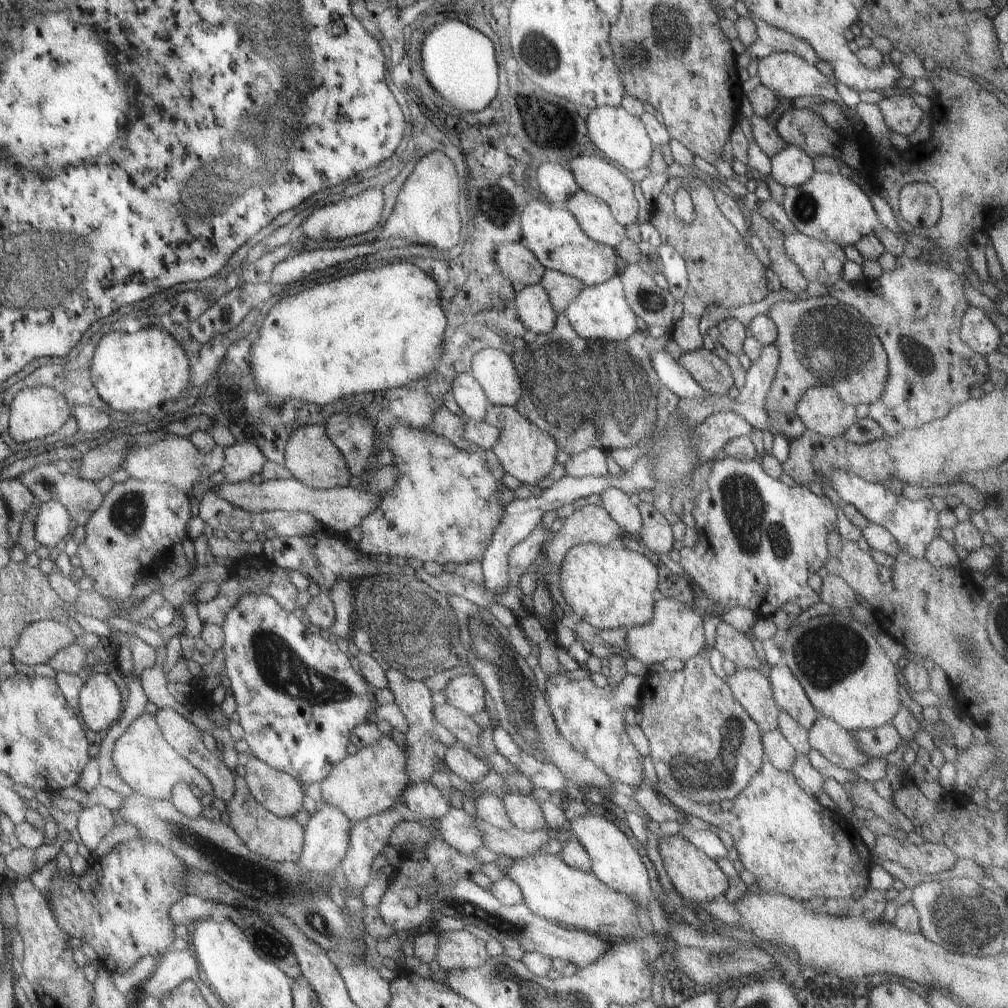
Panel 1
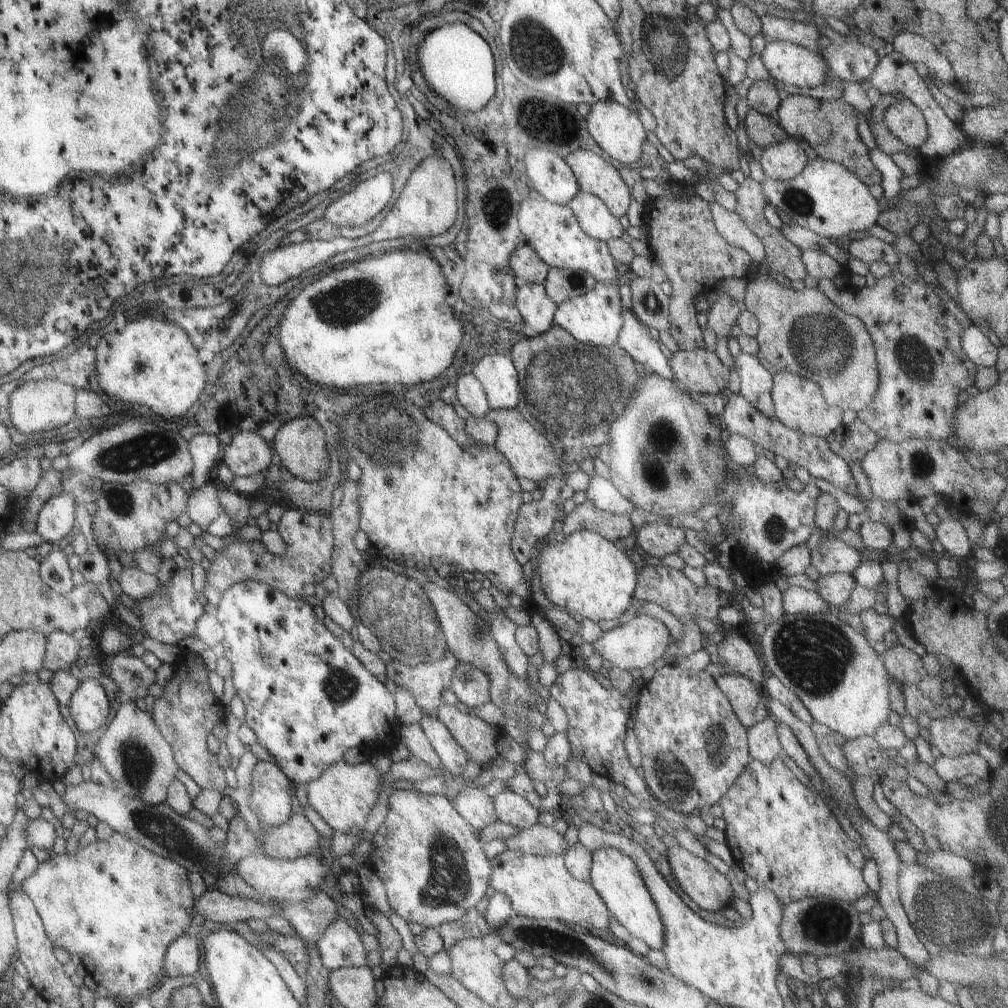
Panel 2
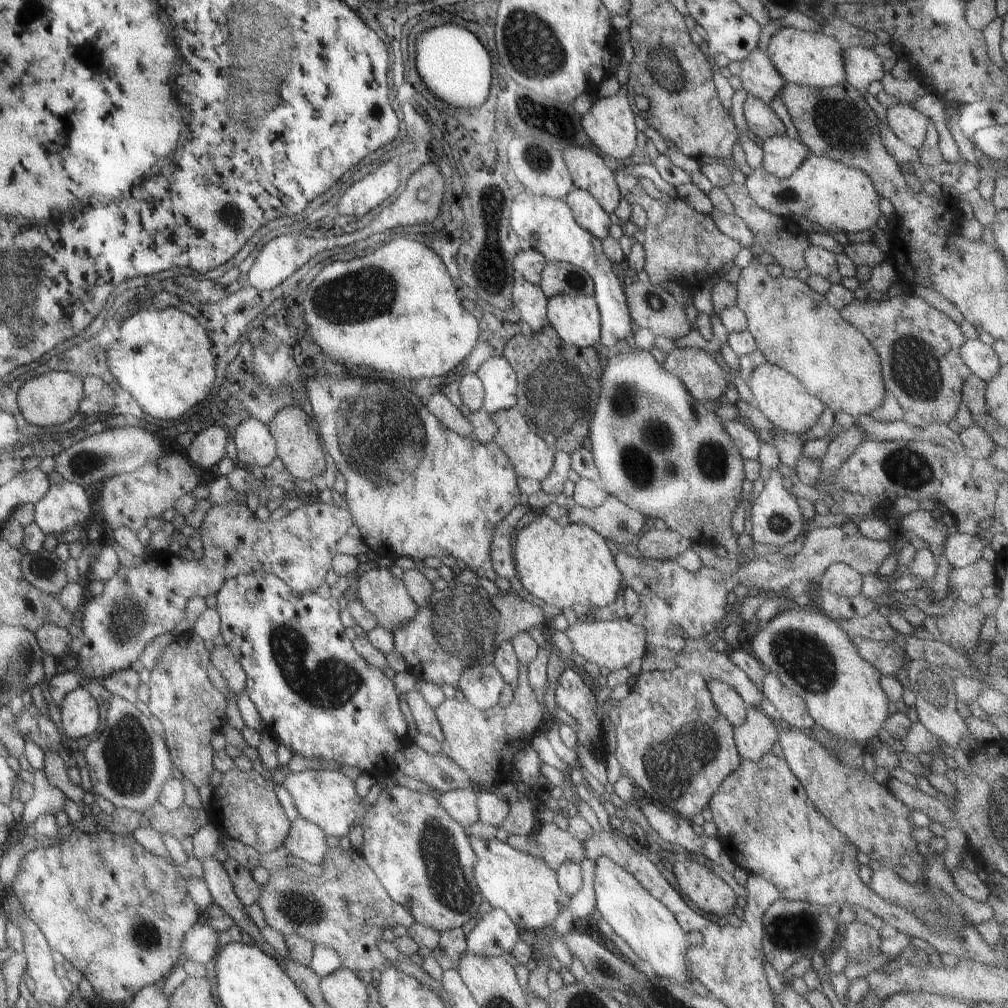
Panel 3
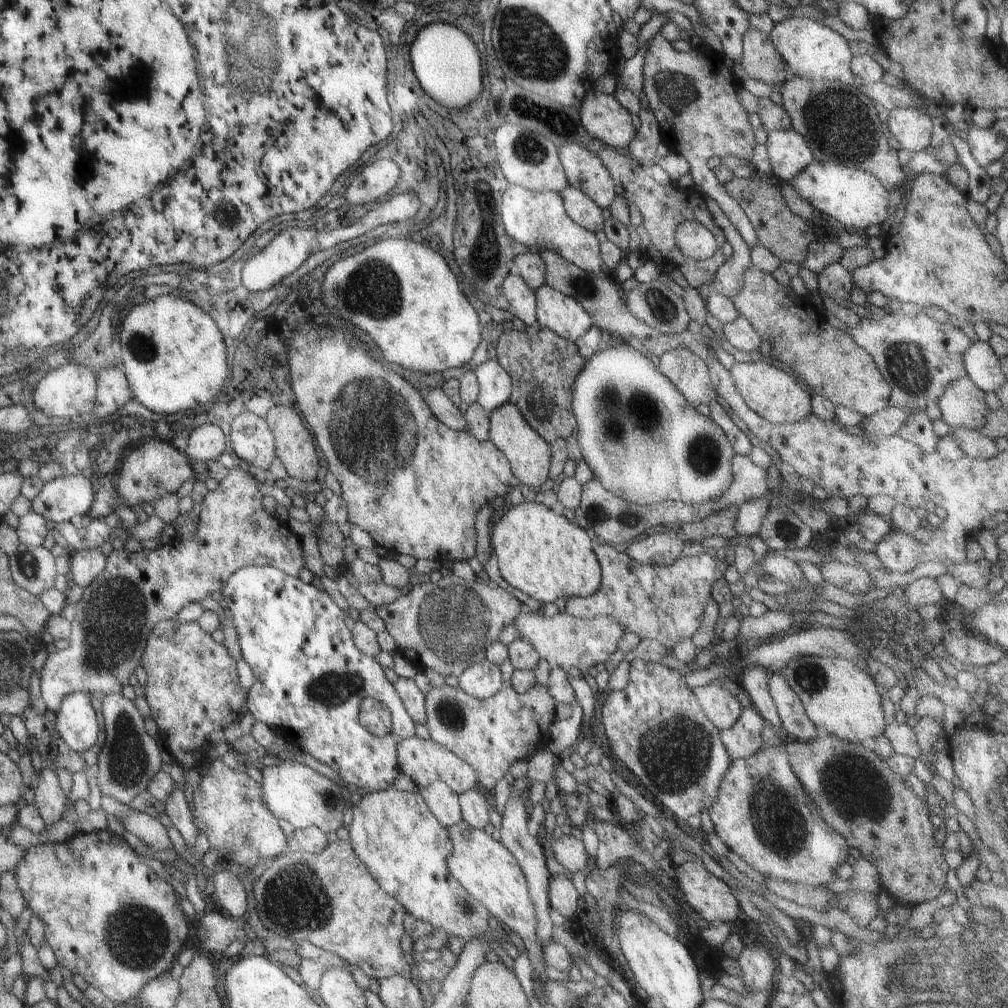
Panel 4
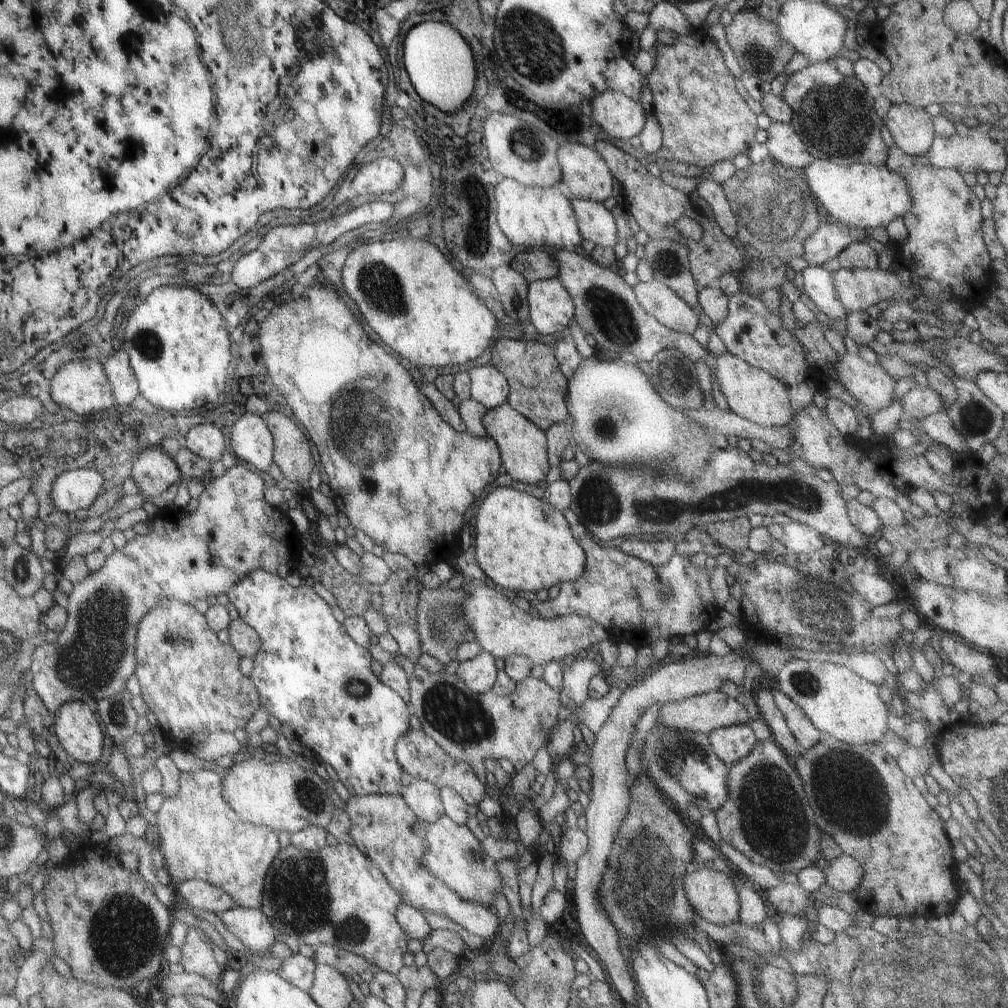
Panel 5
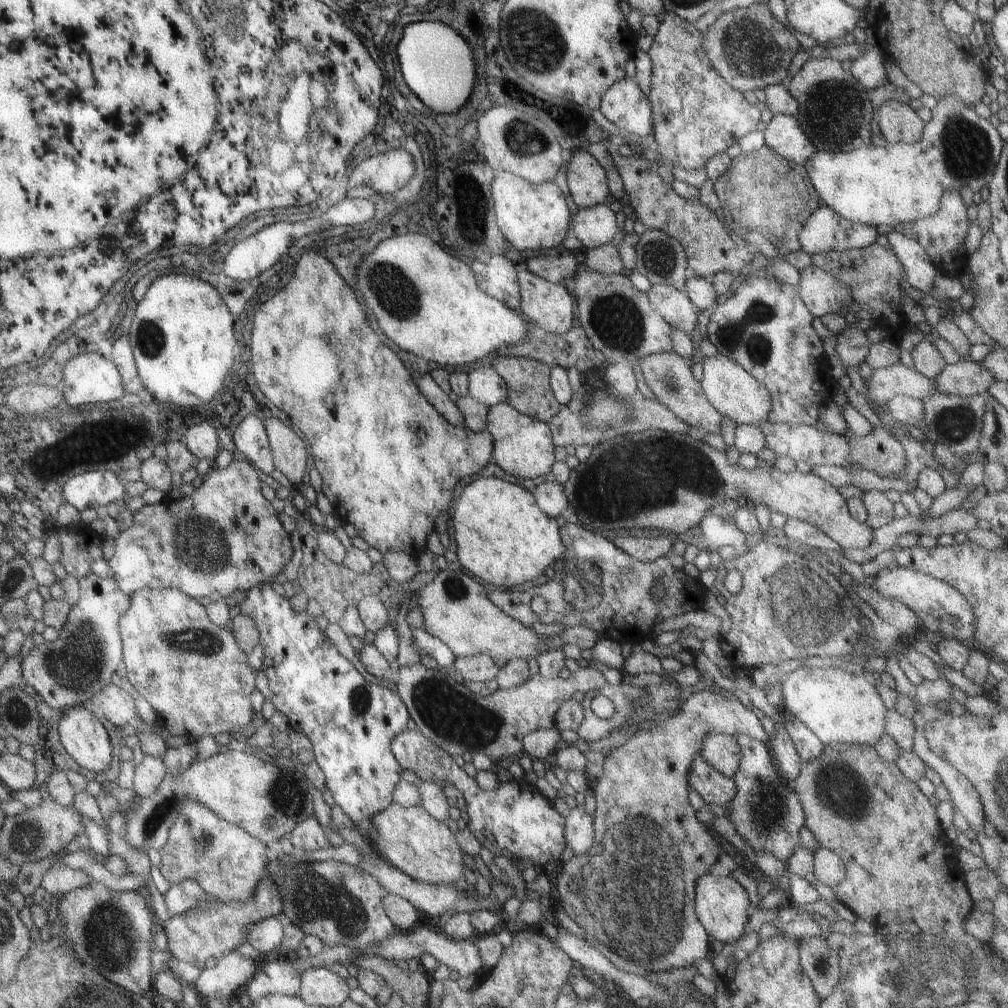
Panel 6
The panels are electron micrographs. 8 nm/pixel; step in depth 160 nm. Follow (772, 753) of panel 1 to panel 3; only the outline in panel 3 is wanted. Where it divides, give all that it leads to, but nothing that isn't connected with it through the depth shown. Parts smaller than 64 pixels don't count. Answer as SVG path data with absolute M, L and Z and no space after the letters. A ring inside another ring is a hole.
M748 706L743 724L733 727L732 739L740 758L755 762L771 750L778 733L778 724L760 708Z

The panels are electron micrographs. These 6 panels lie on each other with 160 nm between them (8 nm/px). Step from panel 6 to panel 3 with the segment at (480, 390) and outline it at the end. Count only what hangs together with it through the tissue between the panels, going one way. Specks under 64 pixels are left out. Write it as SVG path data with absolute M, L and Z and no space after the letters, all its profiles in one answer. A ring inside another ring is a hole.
M502 354L484 360L474 373L482 384L482 409L486 413L516 406L516 374Z

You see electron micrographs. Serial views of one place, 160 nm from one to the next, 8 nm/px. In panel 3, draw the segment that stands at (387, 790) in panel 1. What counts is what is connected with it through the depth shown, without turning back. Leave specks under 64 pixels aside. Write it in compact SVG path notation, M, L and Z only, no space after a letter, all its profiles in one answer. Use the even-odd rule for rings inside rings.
M328 766L319 770L307 769L293 774L289 771L280 785L291 796L291 800L297 808L297 814L303 820L316 824L325 836L340 837L346 835L349 828L356 823L361 811L362 798L357 797L353 781L340 771Z

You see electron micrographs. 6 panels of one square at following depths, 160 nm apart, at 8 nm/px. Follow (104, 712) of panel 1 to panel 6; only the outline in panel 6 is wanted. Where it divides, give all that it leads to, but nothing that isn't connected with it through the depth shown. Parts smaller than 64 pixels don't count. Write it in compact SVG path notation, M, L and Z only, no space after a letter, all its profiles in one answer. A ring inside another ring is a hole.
M87 705L64 709L56 726L58 747L81 768L100 775L111 760L109 739L103 724L90 713Z

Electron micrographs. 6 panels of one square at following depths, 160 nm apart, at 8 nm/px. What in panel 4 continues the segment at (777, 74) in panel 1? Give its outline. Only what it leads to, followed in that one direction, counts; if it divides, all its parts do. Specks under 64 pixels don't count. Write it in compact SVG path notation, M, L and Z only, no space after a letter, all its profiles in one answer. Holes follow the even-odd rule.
M787 16L775 23L768 35L773 48L784 60L786 70L791 74L810 81L831 79L852 85L854 77L850 71L852 54L848 42L827 26L823 26L819 20Z

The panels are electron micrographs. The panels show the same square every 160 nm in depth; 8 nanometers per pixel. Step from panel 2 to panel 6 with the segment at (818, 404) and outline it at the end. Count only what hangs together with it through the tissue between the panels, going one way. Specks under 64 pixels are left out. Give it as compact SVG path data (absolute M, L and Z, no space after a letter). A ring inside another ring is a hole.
M719 353L710 357L703 356L700 364L702 393L721 416L728 417L737 424L753 424L756 426L768 418L772 408L772 400L765 385L758 383L736 362Z

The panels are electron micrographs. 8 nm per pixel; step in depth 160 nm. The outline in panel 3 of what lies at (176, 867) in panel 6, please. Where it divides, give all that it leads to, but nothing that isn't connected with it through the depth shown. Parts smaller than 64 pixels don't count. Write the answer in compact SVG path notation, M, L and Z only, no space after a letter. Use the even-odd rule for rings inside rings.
M233 767L221 773L221 782L216 789L213 789L208 808L207 822L211 822L215 828L221 826L231 838L241 844L249 845L259 854L281 848L290 827L290 822L273 794L271 785L254 769L245 772Z

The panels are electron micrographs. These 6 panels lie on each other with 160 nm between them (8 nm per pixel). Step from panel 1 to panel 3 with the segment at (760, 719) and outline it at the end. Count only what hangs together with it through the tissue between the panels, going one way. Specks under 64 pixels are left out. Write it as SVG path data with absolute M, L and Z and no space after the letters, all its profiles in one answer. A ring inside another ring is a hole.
M717 679L706 680L706 687L713 704L719 712L729 721L732 727L743 724L748 705L728 684Z

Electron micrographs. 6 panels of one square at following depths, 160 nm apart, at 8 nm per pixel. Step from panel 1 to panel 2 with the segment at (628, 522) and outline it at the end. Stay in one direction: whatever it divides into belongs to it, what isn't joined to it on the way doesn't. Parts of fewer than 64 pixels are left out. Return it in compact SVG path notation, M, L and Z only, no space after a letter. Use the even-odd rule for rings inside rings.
M596 474L590 477L587 489L584 490L586 499L602 511L629 517L633 505L607 479Z

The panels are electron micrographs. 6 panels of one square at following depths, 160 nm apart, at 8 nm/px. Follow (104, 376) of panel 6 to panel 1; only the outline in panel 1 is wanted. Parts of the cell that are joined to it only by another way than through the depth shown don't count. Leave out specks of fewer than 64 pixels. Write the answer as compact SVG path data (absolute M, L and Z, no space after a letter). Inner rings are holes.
M46 386L22 388L10 402L8 413L9 436L18 443L43 439L53 434L70 417L71 406L64 396L53 387Z

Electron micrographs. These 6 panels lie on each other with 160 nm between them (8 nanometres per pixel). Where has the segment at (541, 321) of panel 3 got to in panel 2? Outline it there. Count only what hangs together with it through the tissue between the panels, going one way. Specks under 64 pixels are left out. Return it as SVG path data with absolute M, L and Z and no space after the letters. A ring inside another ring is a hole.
M525 283L514 292L514 303L522 321L538 335L552 325L556 304L547 296L543 285Z

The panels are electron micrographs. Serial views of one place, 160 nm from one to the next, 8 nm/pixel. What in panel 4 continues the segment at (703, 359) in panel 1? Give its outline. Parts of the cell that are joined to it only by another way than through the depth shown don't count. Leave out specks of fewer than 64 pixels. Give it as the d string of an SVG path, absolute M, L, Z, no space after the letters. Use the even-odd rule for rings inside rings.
M671 349L658 357L657 372L666 376L690 405L708 404L715 399L708 368L700 356L687 349Z

